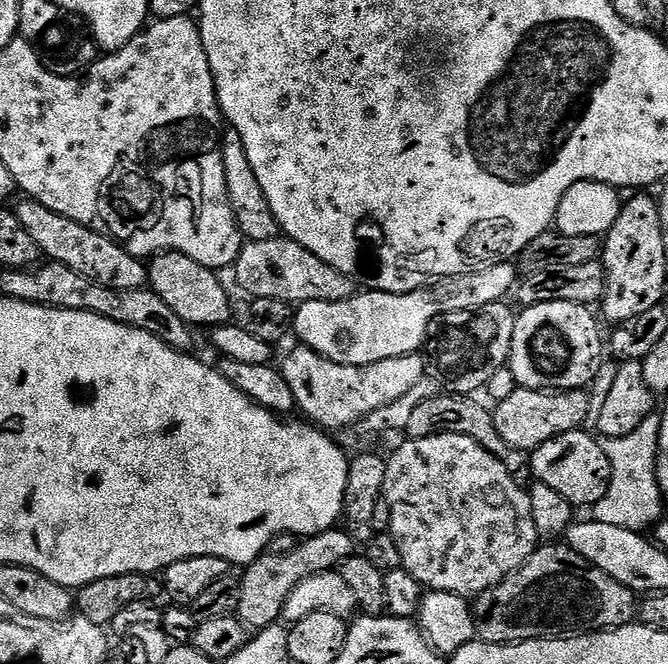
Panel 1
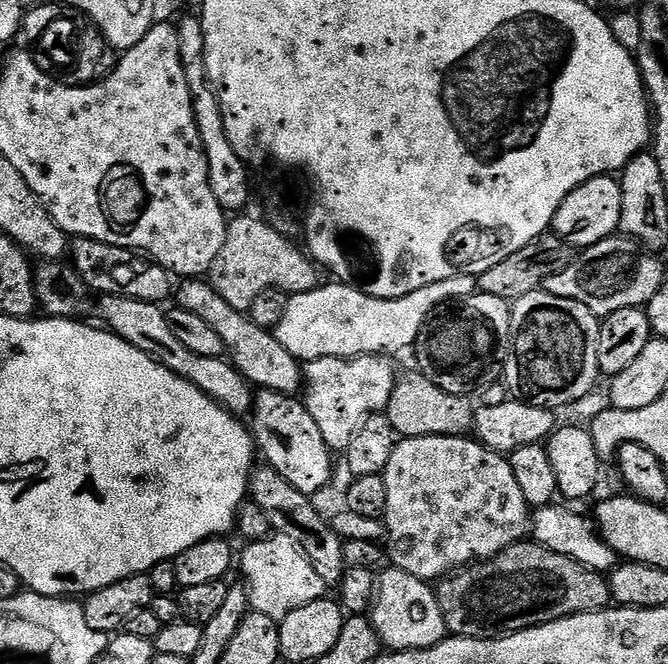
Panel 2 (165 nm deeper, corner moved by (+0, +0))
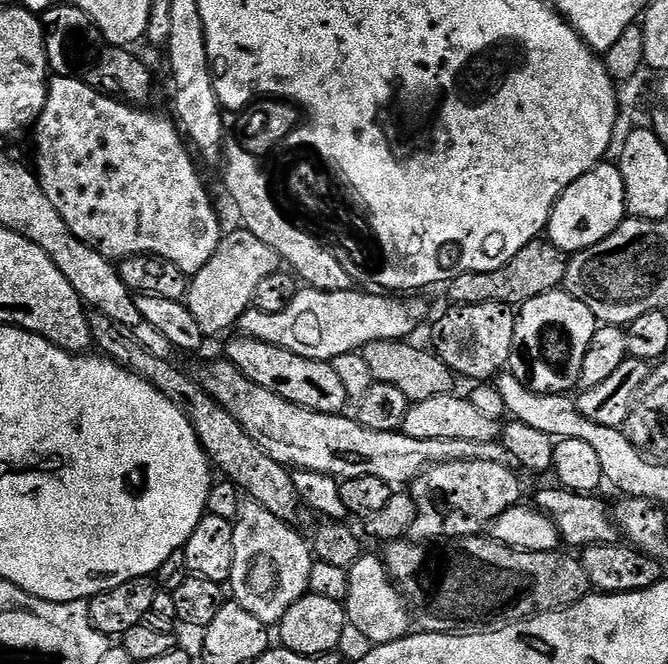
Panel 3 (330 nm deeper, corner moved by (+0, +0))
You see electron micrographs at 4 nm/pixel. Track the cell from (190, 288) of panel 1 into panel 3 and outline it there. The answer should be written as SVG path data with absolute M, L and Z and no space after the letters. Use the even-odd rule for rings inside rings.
M236 334L229 342L226 358L239 372L246 374L250 382L262 386L262 390L270 390L270 394L278 394L278 398L286 398L286 402L294 402L322 414L343 413L347 409L344 407L350 404L345 383L338 378L334 364L327 360L302 358L282 346L243 334Z

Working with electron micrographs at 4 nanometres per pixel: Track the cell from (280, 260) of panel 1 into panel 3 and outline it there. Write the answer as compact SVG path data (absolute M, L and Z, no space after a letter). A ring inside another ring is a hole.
M243 230L225 231L220 238L220 245L214 250L214 258L202 266L191 277L186 303L190 314L194 314L198 326L202 326L205 337L212 338L227 328L235 329L243 312L252 307L254 289L270 274L281 271L280 256L266 246L254 234Z

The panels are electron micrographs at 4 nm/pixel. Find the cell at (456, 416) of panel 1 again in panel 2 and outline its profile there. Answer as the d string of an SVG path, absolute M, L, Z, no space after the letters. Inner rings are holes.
M419 370L408 372L397 379L390 394L386 415L394 426L397 437L422 438L423 436L468 436L474 428L474 404L467 396L450 394Z

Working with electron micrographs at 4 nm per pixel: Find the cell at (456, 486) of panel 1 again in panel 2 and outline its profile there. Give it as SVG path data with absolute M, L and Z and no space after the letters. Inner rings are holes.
M468 436L403 437L394 446L390 462L384 467L386 510L382 517L386 529L386 556L391 567L406 570L429 582L468 567L493 560L500 552L521 543L530 532L530 509L510 470L508 456L490 450Z

